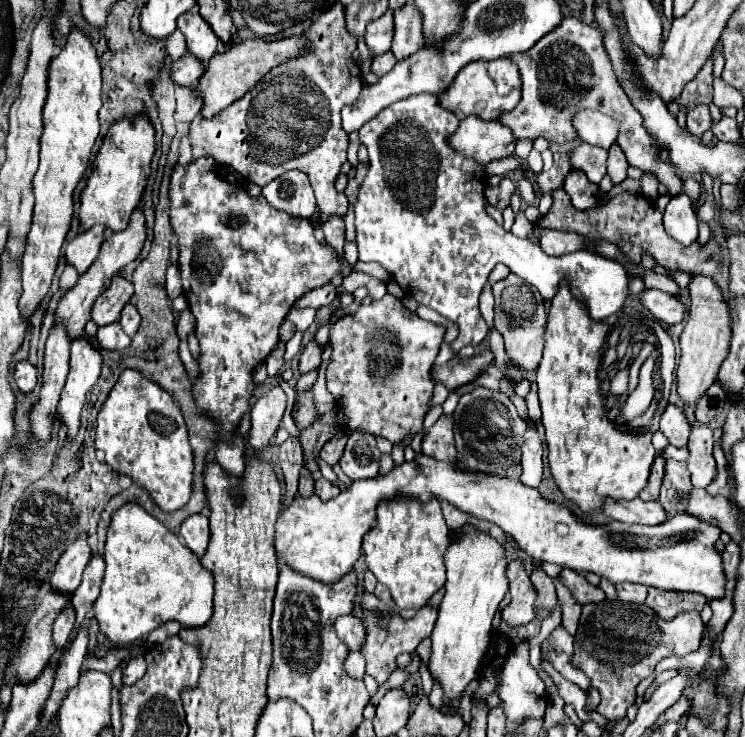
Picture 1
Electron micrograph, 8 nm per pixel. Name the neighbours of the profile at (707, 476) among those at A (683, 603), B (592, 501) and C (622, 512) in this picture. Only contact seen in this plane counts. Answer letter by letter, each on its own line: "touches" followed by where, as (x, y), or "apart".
A: apart
B: apart
C: apart

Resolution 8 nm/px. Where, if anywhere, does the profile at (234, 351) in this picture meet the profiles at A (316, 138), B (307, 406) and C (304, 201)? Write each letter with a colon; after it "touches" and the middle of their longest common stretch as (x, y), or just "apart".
A: touches (206, 157)
B: apart
C: touches (289, 213)

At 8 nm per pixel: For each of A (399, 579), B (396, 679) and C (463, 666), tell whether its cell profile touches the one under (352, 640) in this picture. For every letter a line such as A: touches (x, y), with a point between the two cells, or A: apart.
A: apart
B: apart
C: apart

